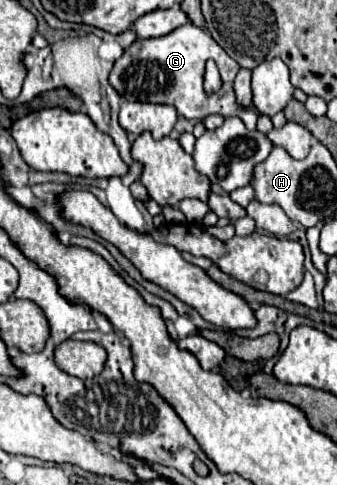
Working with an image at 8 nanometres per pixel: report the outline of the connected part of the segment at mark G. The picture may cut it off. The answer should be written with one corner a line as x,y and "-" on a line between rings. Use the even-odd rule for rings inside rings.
186,23
178,27
176,31
158,39
136,39
124,51
124,55
114,63
110,71
110,83
128,101
174,105
178,115
186,119
202,119
214,113
220,113
224,117
238,115
248,129
256,129
256,119
258,119
256,113
240,107
234,97
232,83
238,71
240,71
240,65
226,55
226,51
212,39
210,33
196,27
194,23
-
208,59
214,59
218,63
218,69
224,81
222,89
214,95
206,95
202,87
204,63

